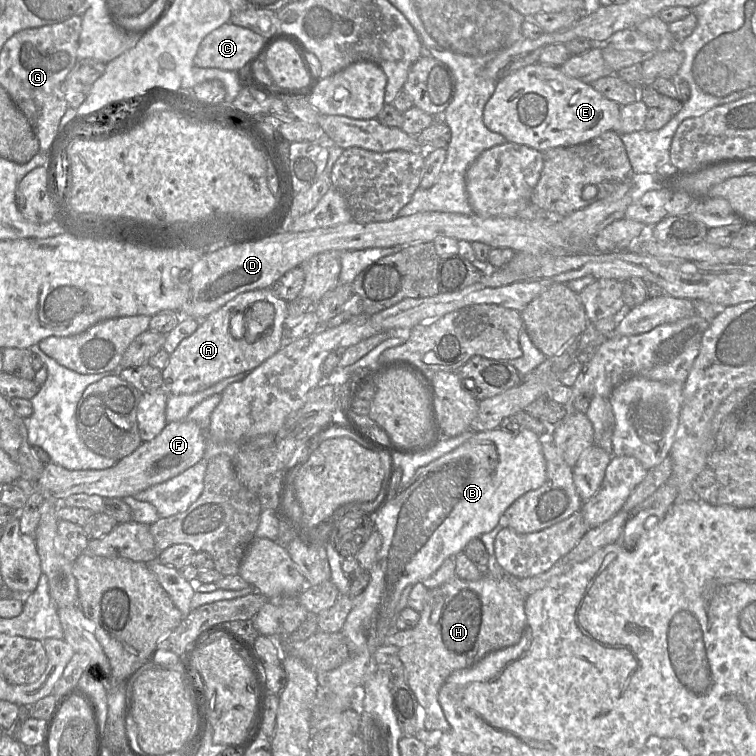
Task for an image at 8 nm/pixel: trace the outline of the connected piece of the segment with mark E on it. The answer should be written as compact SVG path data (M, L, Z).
M538 62L511 73L497 83L484 107L483 122L490 131L503 135L508 142L544 152L550 148L585 143L607 131L618 131L620 110L617 102L606 98L590 84L565 75L560 67Z

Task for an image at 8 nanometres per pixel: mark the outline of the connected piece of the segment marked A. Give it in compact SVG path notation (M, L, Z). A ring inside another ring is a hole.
M272 288L246 291L237 295L224 306L200 320L197 330L189 337L183 339L177 348L169 356L166 367L162 370L163 386L168 394L183 395L193 394L218 383L219 381L243 373L252 371L268 358L275 355L285 343L285 320L288 315L288 302L276 296ZM257 301L268 302L274 307L274 322L270 331L255 342L248 342L245 335L241 339L234 338L230 333L230 320L238 312L243 312L246 317L248 308Z

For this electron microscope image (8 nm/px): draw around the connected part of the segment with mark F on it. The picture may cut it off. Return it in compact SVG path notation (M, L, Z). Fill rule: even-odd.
M192 420L169 422L152 440L145 441L130 455L120 459L107 469L69 470L50 462L44 465L42 474L31 490L39 490L56 502L73 494L99 495L103 498L124 498L177 476L203 459L207 435Z

